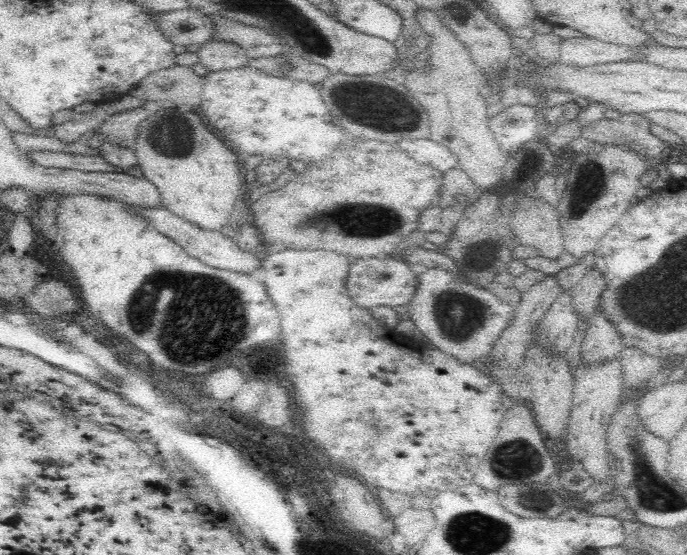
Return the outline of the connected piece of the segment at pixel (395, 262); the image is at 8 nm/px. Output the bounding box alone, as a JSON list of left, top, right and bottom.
[346,255,419,309]

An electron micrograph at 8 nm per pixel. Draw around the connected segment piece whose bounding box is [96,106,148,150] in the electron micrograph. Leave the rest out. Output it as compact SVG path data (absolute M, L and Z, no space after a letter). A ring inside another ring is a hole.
M143 106L132 110L120 111L111 114L96 129L105 136L107 142L118 144L118 146L127 146L134 150L138 128L146 120L146 116L148 114L146 114Z

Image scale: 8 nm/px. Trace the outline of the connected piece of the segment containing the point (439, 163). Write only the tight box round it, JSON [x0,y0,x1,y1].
[400,140,459,172]

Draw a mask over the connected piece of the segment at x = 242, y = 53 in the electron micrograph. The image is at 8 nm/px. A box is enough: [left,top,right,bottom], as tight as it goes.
[196,40,249,71]

